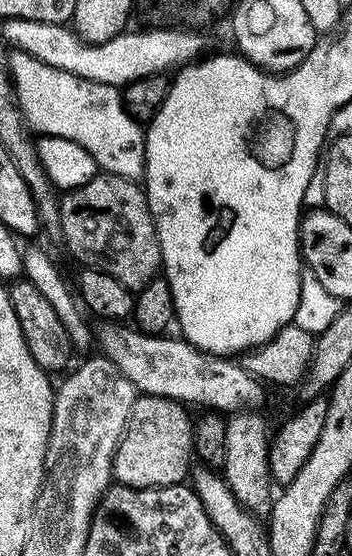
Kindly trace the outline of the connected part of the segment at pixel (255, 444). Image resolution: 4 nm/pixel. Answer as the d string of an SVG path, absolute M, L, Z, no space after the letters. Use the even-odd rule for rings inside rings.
M243 409L233 412L226 421L225 465L223 477L229 483L236 499L250 513L257 517L269 516L273 509L274 491L271 491L272 478L269 472L270 430L256 409Z

